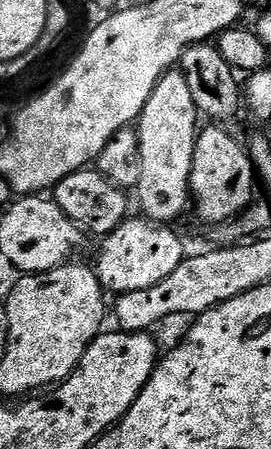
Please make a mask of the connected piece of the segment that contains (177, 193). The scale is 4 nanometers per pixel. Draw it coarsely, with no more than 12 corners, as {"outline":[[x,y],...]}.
{"outline":[[179,71],[154,87],[135,126],[149,221],[190,205],[198,110]]}

